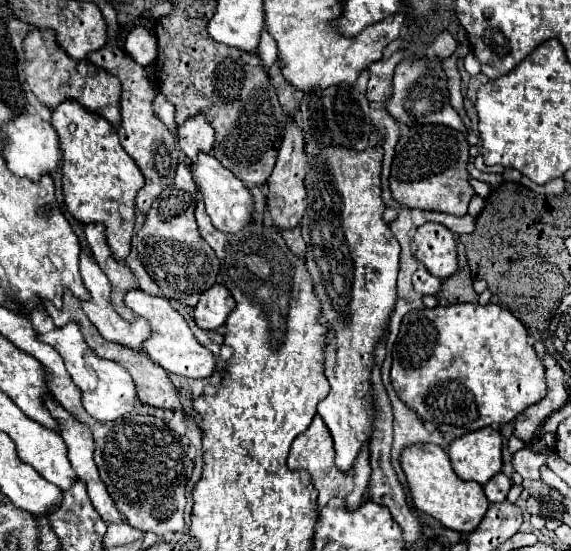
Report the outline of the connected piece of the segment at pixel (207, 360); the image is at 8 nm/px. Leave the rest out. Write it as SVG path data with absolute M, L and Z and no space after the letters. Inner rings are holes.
M134 290L134 292L126 294L124 302L138 316L146 318L154 330L154 336L150 336L150 342L146 342L146 354L150 356L152 362L160 364L164 370L168 370L172 374L186 376L186 378L210 378L212 376L212 372L216 368L214 354L196 340L196 336L188 328L188 322L184 320L184 316L180 316L166 298L150 296L142 290Z

